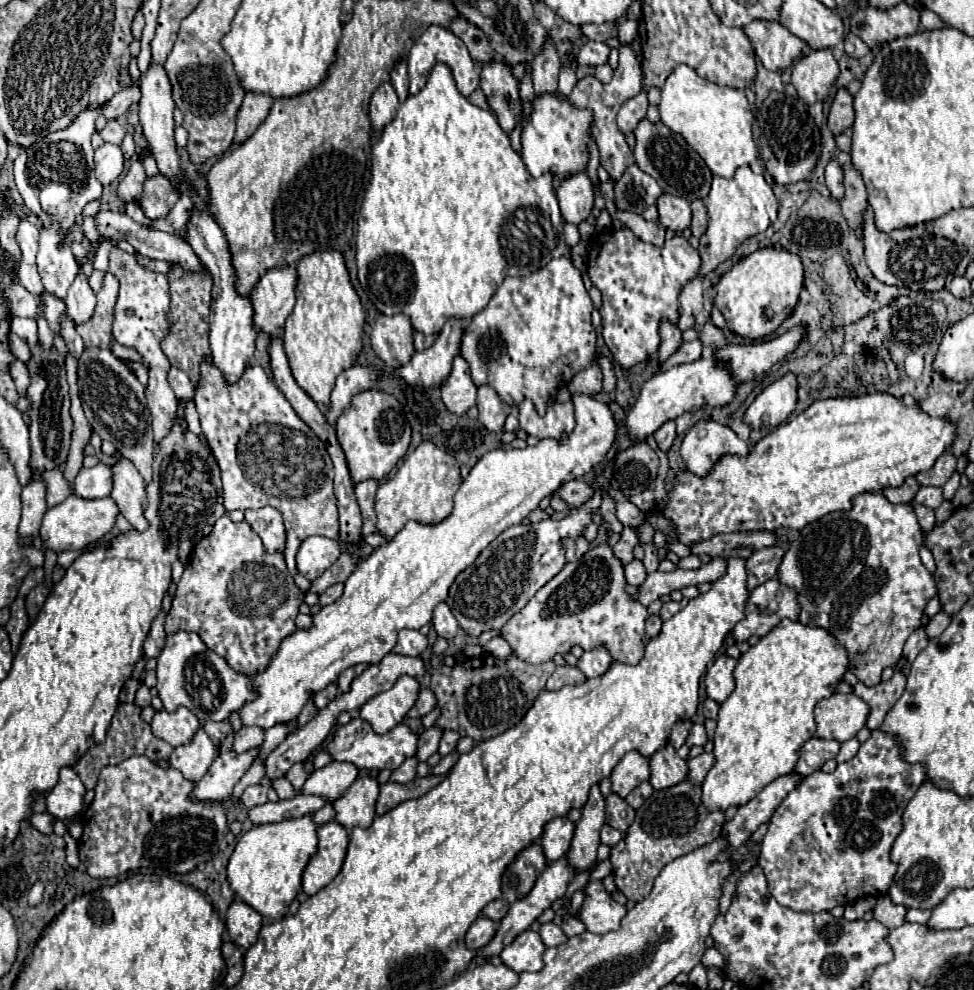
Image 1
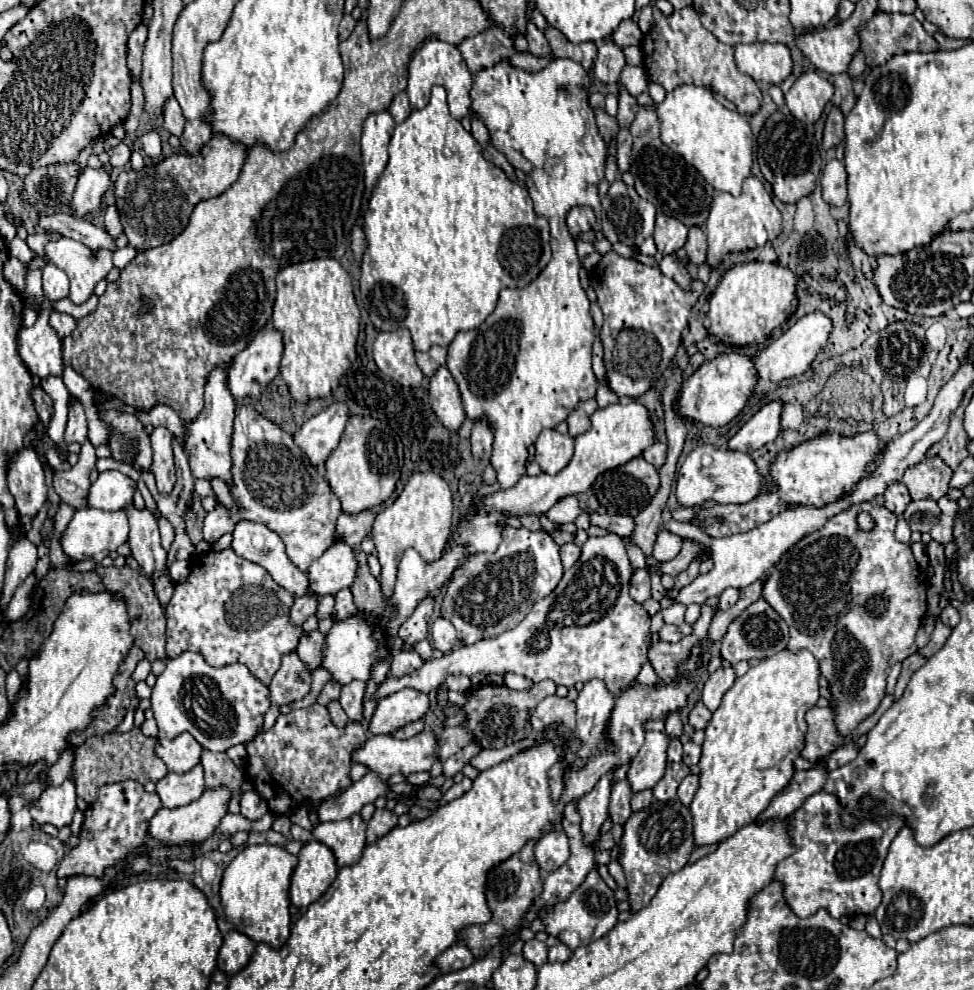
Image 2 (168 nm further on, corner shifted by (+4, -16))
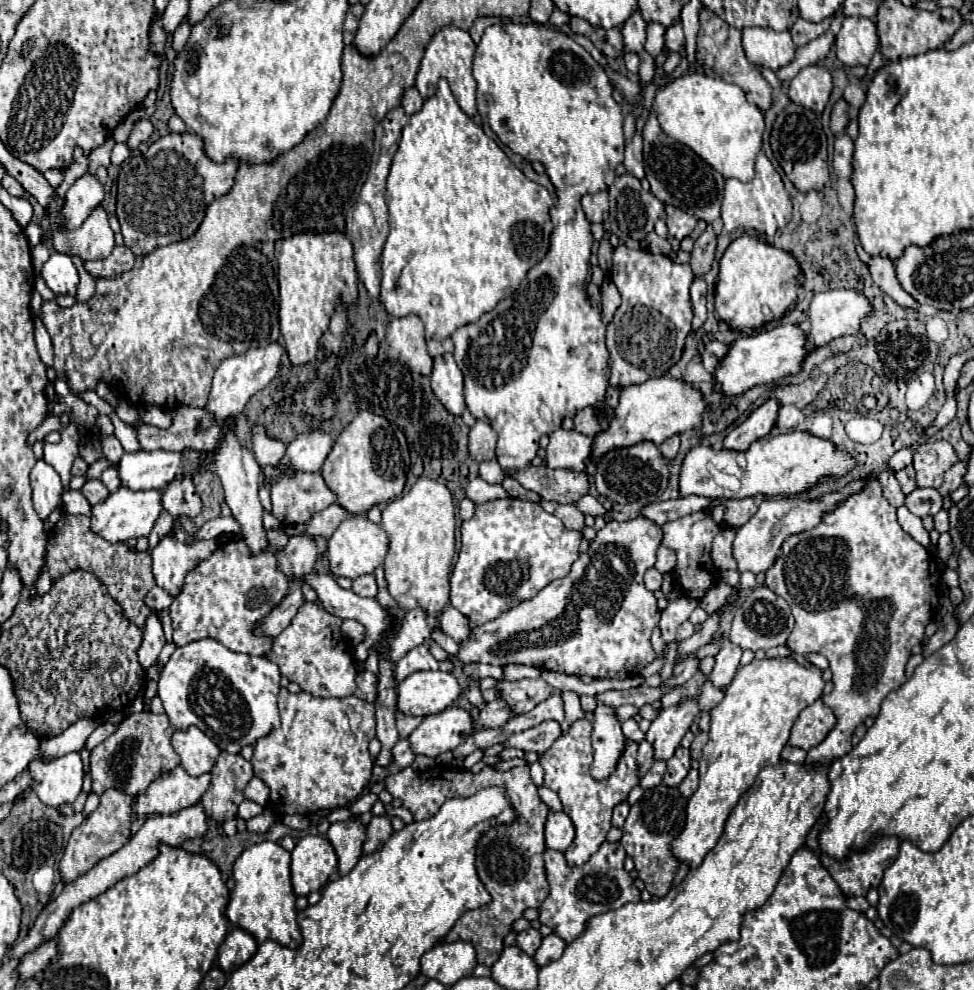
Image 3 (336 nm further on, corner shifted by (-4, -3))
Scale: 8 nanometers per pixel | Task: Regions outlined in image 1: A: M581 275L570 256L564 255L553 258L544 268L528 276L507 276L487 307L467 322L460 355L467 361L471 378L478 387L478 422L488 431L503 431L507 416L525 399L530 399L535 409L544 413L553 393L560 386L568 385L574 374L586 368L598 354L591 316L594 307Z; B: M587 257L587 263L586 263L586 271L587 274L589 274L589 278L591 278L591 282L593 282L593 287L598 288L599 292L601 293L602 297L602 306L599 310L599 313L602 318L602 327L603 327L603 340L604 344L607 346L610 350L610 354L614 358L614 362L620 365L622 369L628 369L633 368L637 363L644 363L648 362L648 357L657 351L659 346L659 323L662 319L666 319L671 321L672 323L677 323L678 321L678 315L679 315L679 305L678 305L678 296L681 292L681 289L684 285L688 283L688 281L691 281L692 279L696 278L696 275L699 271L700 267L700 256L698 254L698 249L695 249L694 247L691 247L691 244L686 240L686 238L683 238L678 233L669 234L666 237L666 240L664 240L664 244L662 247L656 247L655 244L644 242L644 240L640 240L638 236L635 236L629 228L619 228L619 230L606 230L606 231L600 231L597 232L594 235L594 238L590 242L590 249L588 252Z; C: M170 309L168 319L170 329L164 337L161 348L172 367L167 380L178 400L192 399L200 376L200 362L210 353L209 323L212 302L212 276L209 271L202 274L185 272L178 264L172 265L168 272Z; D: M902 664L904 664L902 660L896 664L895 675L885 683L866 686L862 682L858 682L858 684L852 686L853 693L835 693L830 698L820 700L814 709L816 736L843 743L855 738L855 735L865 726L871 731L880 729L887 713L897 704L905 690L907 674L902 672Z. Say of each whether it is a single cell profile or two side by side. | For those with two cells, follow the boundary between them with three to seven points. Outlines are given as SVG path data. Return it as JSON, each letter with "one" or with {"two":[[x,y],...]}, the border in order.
{"A":{"two":[[478,387],[481,384],[490,385],[514,408]]},"B":"one","C":{"two":[[172,367],[175,366],[182,369],[195,385]]},"D":{"two":[[853,693],[858,695],[869,707],[865,720],[866,725]]}}

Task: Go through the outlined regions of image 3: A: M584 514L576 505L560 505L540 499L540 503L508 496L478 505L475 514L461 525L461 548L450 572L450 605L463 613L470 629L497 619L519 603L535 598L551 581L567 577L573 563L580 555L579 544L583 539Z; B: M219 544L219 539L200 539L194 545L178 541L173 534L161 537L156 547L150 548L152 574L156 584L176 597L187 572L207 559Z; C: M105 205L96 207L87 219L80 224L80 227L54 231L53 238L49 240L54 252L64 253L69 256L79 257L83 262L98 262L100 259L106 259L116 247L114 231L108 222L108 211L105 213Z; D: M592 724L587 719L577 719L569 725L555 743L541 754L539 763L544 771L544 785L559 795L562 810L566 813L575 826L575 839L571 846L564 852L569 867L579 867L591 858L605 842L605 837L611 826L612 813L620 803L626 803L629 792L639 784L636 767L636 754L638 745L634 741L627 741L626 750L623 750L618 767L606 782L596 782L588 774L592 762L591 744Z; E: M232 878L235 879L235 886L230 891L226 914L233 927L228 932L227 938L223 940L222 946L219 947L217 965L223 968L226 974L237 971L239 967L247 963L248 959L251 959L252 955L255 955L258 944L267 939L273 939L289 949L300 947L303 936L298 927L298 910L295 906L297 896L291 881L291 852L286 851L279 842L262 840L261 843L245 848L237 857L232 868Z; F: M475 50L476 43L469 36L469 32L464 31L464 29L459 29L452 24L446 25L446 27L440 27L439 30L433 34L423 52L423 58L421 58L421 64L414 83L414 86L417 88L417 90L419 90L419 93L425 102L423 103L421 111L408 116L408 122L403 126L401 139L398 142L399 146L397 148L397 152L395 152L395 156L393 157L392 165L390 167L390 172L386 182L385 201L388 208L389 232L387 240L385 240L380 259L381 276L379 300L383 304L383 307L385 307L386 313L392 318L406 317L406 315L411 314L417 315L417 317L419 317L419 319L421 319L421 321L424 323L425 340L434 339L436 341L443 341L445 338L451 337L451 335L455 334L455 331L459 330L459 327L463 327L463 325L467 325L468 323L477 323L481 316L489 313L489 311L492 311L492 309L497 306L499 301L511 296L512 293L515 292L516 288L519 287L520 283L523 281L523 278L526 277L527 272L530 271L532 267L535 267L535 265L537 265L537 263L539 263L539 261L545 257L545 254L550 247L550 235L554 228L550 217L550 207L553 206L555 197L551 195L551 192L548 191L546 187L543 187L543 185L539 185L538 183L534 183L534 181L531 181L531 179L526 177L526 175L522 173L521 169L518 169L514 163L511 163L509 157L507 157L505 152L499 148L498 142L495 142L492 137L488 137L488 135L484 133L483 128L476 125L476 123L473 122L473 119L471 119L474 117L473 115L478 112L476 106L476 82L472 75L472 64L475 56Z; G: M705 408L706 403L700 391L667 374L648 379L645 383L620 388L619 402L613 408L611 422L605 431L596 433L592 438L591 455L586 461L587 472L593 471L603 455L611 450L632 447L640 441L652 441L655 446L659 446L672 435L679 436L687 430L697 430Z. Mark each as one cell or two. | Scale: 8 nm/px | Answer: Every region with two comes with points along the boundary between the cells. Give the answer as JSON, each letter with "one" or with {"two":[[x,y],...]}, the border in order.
{"A":{"two":[[540,503],[545,510],[554,514],[568,528],[581,532]]},"B":"one","C":"one","D":"one","E":{"two":[[233,927],[238,925],[244,928],[258,943]]},"F":{"two":[[425,100],[435,92],[438,81],[443,77],[448,83],[458,105],[471,117]]},"G":"one"}

